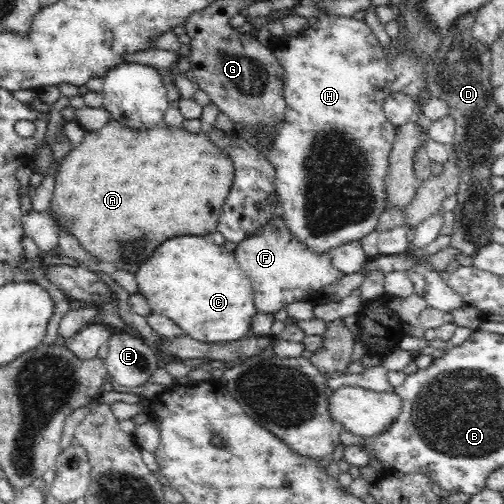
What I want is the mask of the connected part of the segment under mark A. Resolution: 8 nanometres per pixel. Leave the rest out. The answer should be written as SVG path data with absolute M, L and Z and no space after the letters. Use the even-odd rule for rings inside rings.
M110 119L102 128L94 130L94 132L86 132L81 144L73 148L62 159L55 175L55 188L51 198L52 205L48 212L63 228L73 234L79 240L82 248L94 255L98 262L111 262L116 264L118 270L126 270L135 274L142 267L142 264L146 264L146 260L154 254L158 244L166 242L168 238L188 236L188 234L190 236L210 237L210 234L217 230L219 216L234 180L234 171L234 165L230 157L225 153L224 149L216 146L209 139L209 135L206 132L192 133L182 125L168 126L165 123L158 124L154 128L148 128L148 130L136 130L135 128L126 128L117 120Z

